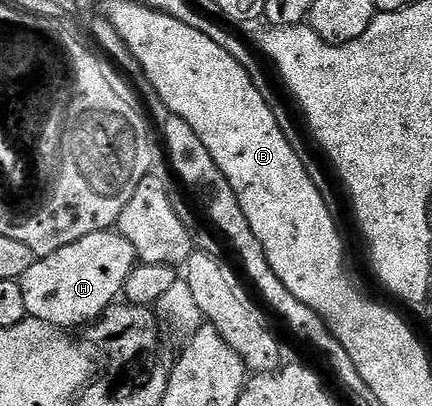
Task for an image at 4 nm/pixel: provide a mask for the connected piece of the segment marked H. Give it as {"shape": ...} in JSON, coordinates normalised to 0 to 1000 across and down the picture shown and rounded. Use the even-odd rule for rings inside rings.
{"shape":[[[275,567],[229,569],[208,574],[208,584],[188,584],[183,594],[134,613],[134,623],[116,623],[116,633],[86,638],[44,687],[65,773],[72,783],[106,791],[132,810],[167,810],[157,805],[185,805],[192,796],[211,798],[285,729],[292,682],[301,682],[317,645],[310,608],[301,603],[301,594],[292,594],[292,584],[278,579]]]}

